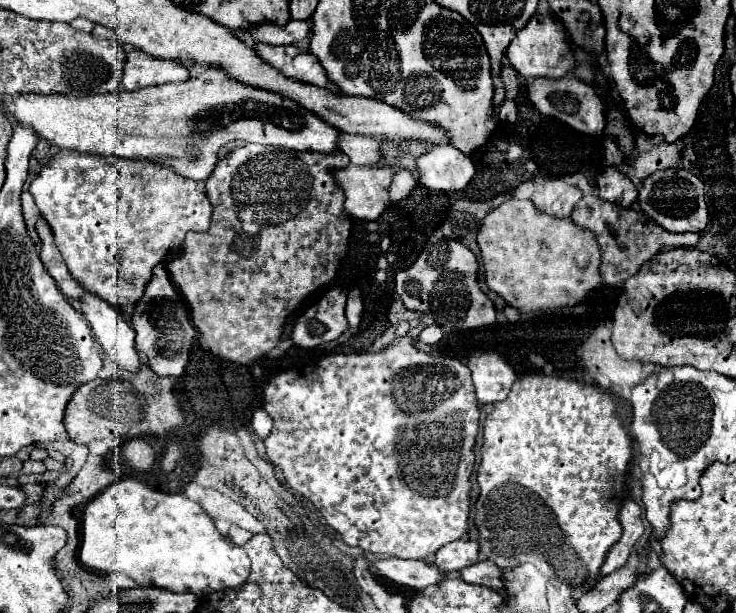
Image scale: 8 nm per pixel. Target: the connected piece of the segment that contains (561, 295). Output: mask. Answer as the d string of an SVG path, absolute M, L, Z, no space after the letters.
M509 198L493 208L479 226L477 244L487 288L519 312L573 308L603 284L595 234L575 226L571 218L543 214L531 200Z

